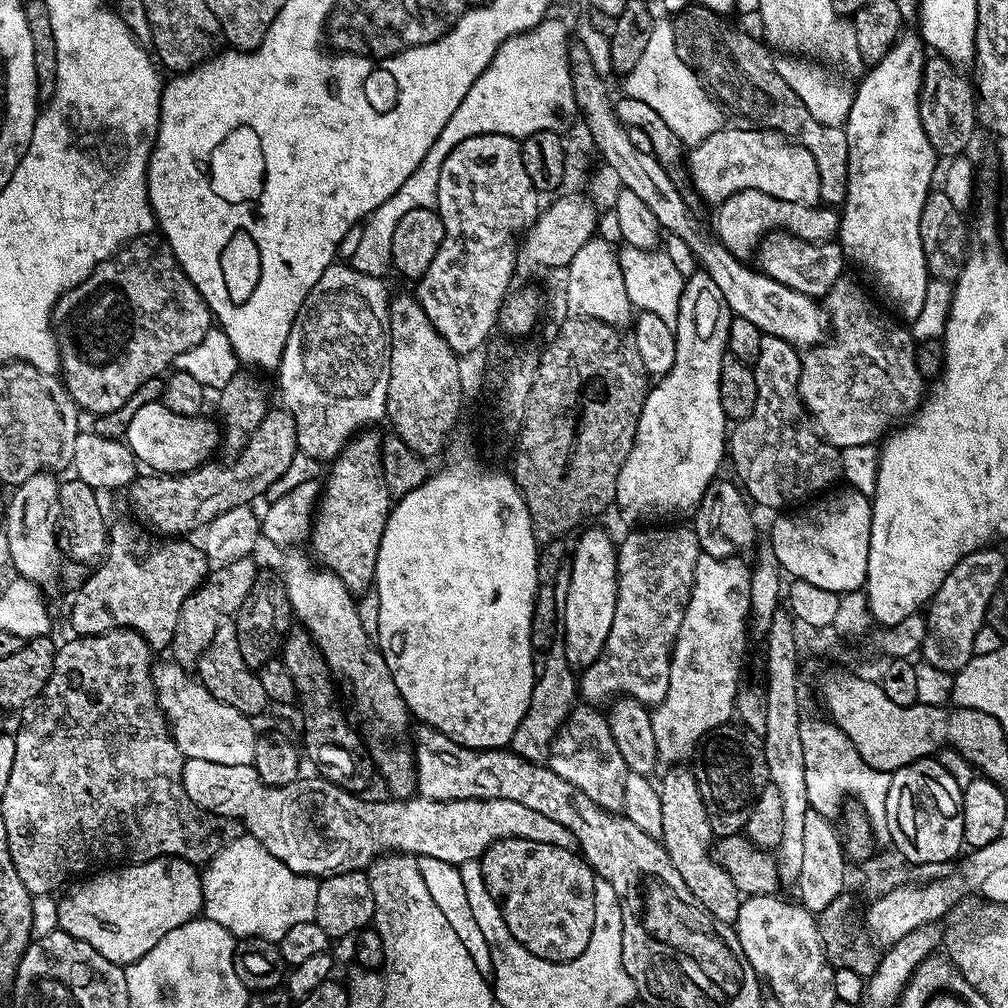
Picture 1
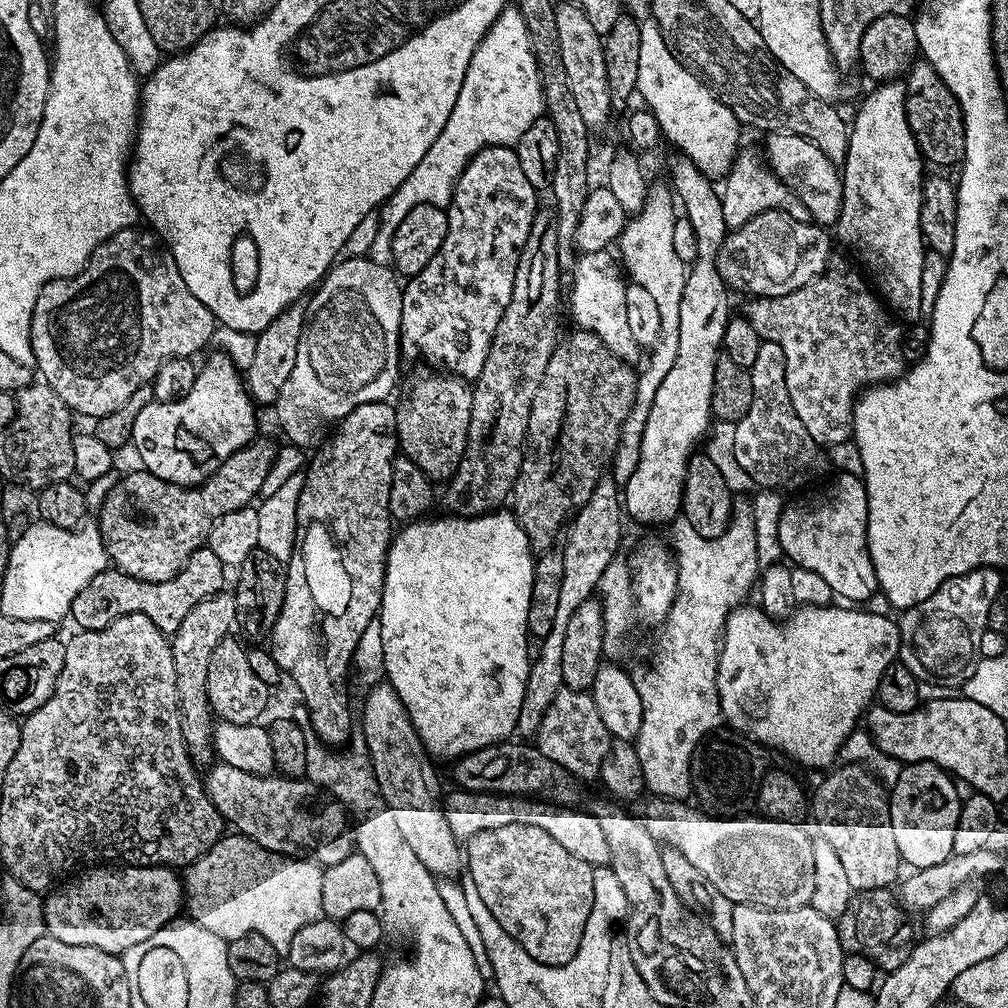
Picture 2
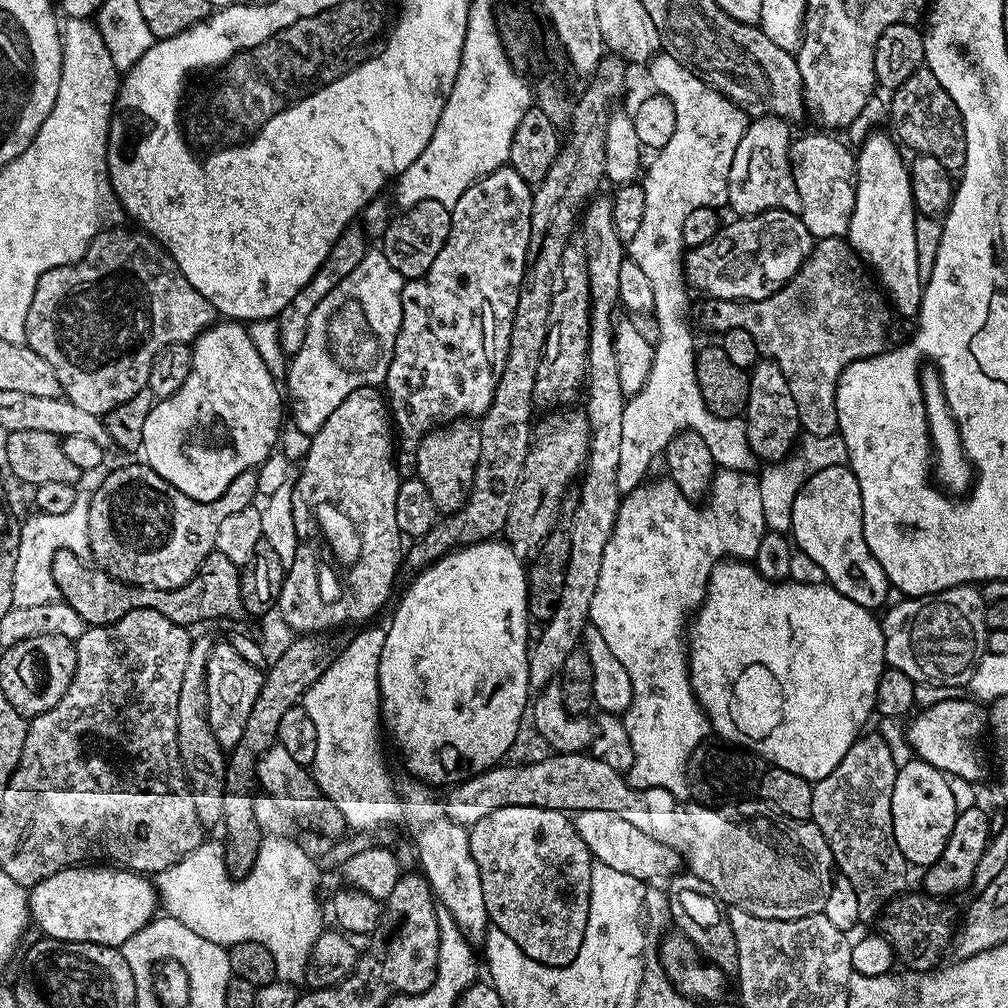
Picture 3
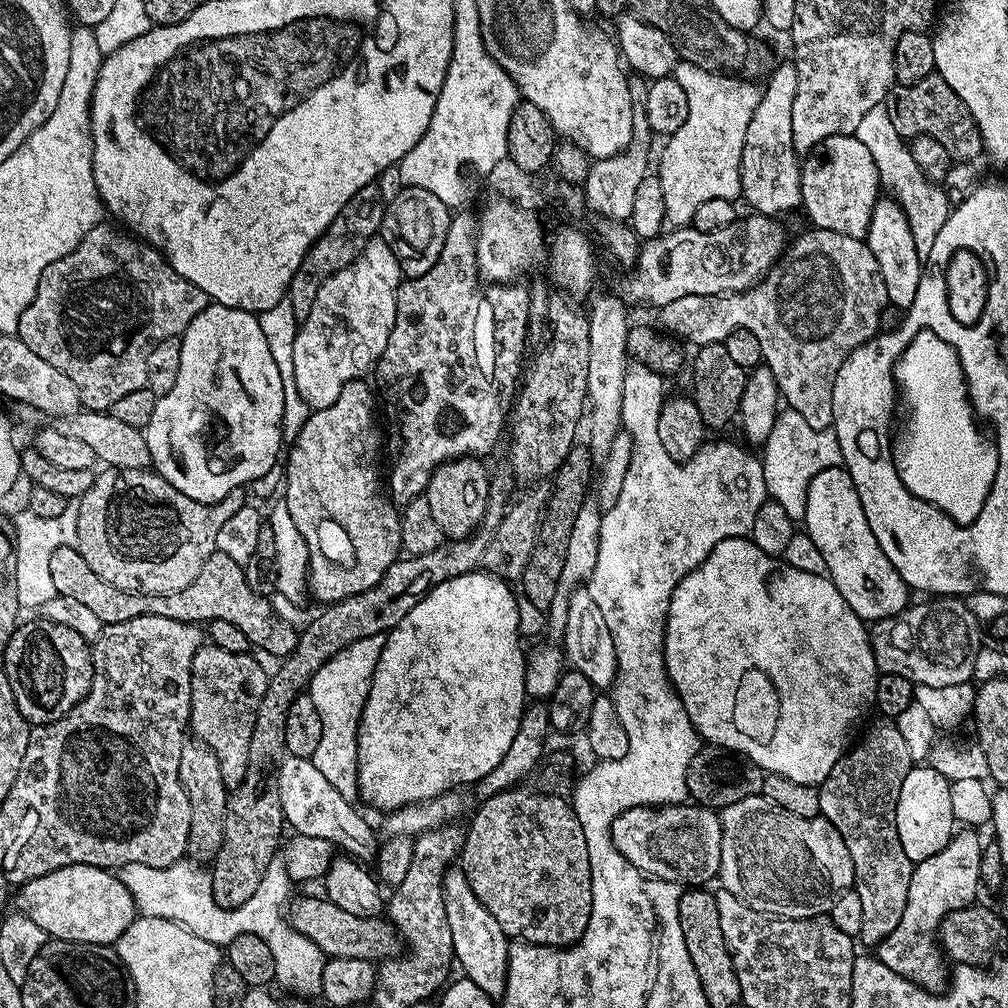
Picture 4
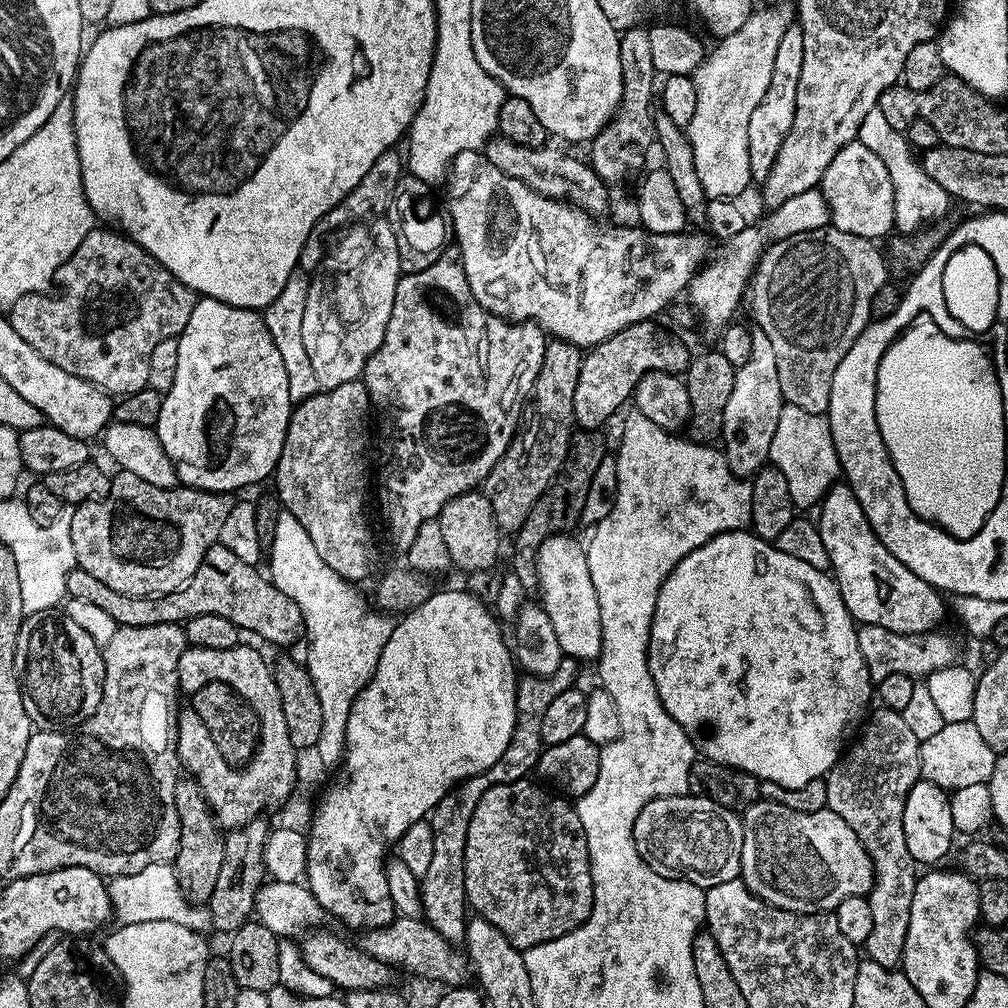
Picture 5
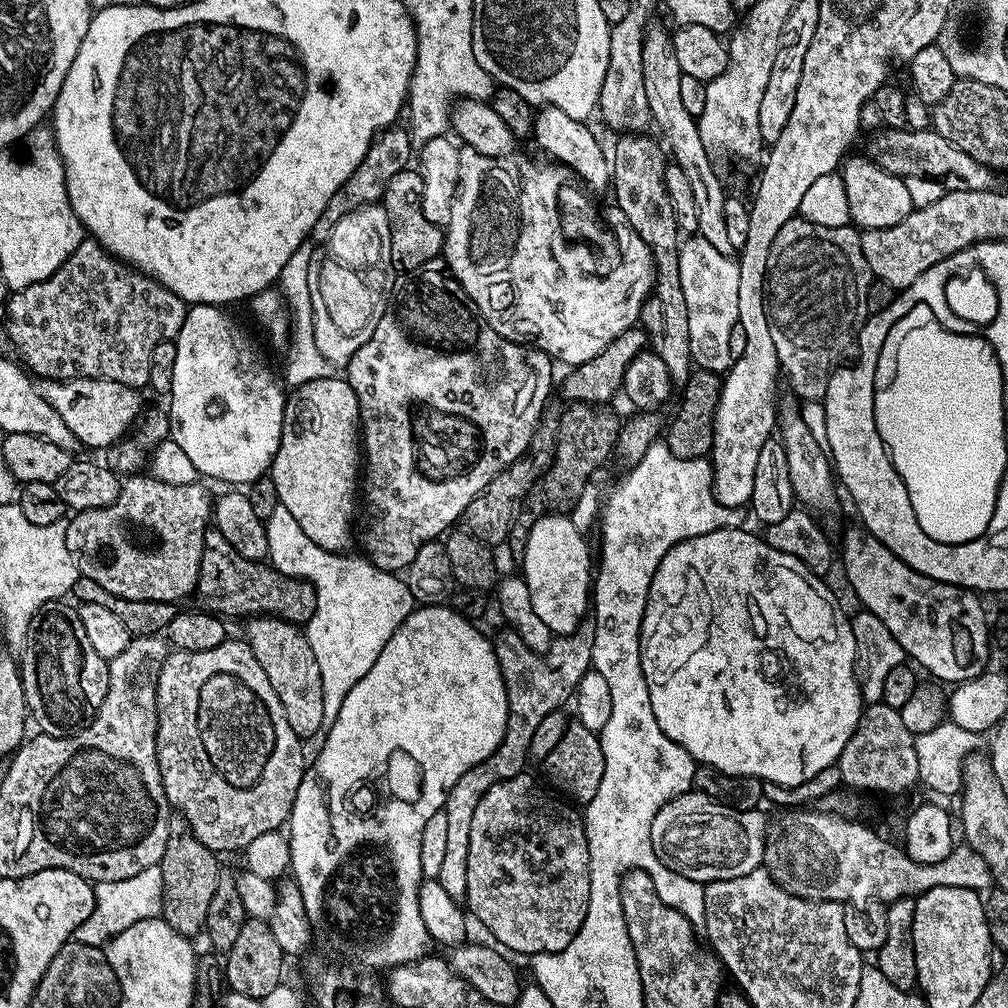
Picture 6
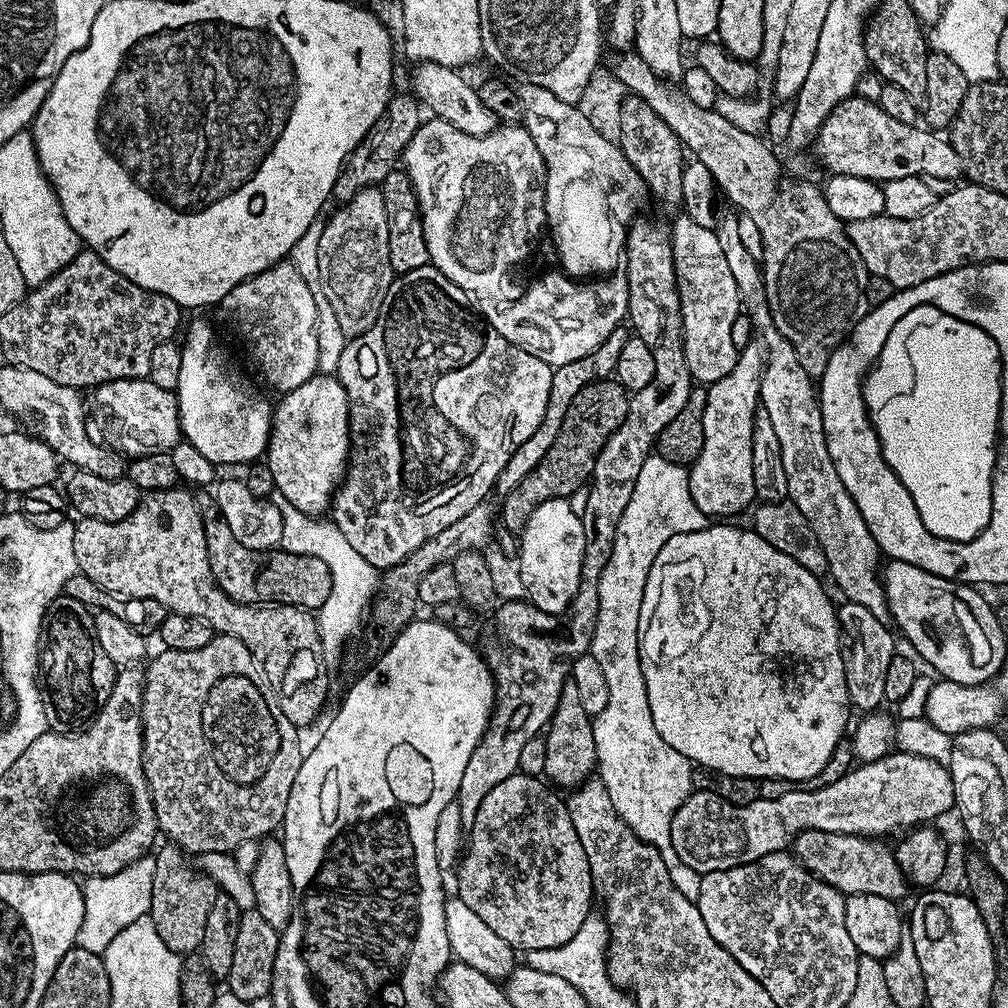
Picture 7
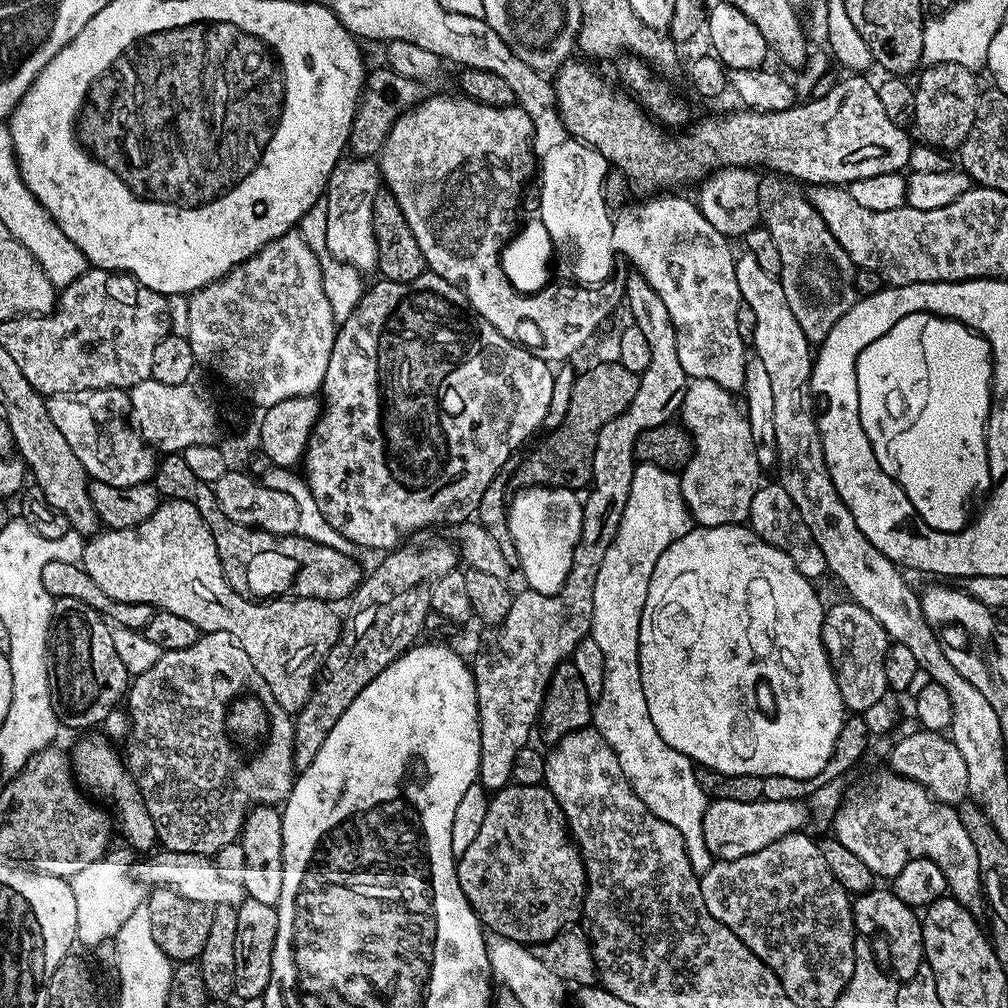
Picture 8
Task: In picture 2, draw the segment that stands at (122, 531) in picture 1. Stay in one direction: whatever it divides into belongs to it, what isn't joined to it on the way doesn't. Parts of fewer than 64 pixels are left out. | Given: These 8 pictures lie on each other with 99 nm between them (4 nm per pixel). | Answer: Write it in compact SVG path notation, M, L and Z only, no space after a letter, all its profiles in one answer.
M207 546L194 550L188 565L167 582L146 582L125 572L109 570L98 574L98 578L90 581L80 591L78 598L74 598L70 616L76 619L77 629L98 632L126 614L146 614L146 618L150 618L158 630L171 634L178 630L178 626L182 626L182 618L186 618L186 614L190 614L198 602L225 591L224 572L225 564Z

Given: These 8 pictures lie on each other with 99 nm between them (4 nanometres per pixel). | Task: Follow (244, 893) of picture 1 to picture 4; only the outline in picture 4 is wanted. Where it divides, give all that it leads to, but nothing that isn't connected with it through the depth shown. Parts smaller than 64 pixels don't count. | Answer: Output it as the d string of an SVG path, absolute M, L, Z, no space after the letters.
M188 858L165 868L130 862L118 869L118 875L122 886L130 890L139 915L173 920L190 930L190 934L198 934L198 938L206 938L206 942L217 946L227 946L242 934L254 934L262 938L262 942L270 946L270 954L274 954L277 985L281 984L296 996L320 996L322 970L327 957L318 946L314 946L314 942L310 942L310 938L298 934L290 922L288 911L294 883L283 859L270 862L258 890L254 890L254 898L242 902L242 906L237 908L223 908L214 902L211 871Z

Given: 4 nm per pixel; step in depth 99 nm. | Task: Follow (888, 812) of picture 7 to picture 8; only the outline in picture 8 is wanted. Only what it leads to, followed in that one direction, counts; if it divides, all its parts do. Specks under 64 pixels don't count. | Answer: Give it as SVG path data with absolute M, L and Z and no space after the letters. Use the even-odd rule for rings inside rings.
M917 730L910 737L897 739L892 752L887 756L886 764L896 775L921 784L934 799L941 800L943 804L956 806L968 796L966 760L962 758L958 746L954 746L951 738L943 732ZM712 800L704 812L704 844L708 852L716 860L733 860L746 858L746 854L754 854L766 846L770 846L778 838L788 836L792 832L801 831L804 823L810 820L810 808L807 803L770 802L755 800L754 802L726 802Z

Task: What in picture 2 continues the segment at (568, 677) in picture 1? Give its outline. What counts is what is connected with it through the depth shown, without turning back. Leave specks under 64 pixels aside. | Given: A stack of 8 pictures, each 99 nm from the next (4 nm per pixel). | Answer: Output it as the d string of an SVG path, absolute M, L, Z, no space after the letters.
M605 474L601 476L598 486L594 486L594 494L590 494L588 501L581 508L576 509L567 525L566 535L563 537L563 540L565 539L564 545L562 545L566 571L562 574L562 595L558 597L558 614L554 618L554 630L550 630L550 634L546 634L539 641L540 657L537 660L535 657L528 669L526 694L522 698L522 710L518 710L518 722L516 723L516 732L519 735L524 735L521 737L535 737L546 710L554 702L554 694L558 694L558 690L564 687L562 682L562 642L566 642L566 624L570 622L574 610L578 610L580 603L593 597L593 594L600 587L600 579L606 570L606 566L610 566L612 561L617 559L619 552L616 551L620 548L620 516L622 517L621 489L611 475Z

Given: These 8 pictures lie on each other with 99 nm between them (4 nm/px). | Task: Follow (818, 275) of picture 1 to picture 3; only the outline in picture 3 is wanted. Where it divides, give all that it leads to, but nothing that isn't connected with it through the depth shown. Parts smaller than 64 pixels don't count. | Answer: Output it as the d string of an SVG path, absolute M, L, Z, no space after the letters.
M766 210L757 216L725 223L710 242L687 249L683 268L687 283L717 300L761 300L774 294L806 262L812 253L814 237L799 215L786 210Z

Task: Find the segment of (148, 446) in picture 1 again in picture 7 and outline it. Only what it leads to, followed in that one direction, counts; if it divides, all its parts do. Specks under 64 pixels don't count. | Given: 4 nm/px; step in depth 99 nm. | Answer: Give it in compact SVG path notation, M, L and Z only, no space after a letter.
M196 320L188 328L180 344L182 370L178 374L178 386L174 389L176 405L180 411L180 430L183 439L193 444L195 449L217 466L223 464L241 464L247 466L259 461L268 450L268 436L272 432L271 403L267 404L260 396L240 388L244 380L238 373L232 372L232 364L224 353L222 345L216 341L216 332L204 320Z

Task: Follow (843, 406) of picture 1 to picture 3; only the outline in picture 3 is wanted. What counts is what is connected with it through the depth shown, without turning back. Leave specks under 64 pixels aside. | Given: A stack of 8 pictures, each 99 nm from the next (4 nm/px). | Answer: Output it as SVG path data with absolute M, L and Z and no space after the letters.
M831 236L816 240L812 253L804 265L774 294L761 300L717 300L707 301L704 308L704 324L717 334L734 330L747 330L758 342L761 357L773 360L786 374L790 382L790 394L794 394L794 406L798 406L801 429L809 436L834 436L838 432L836 413L836 387L840 375L859 360L877 356L889 347L888 325L890 304L885 293L878 287L873 273L869 271L860 256L847 239Z

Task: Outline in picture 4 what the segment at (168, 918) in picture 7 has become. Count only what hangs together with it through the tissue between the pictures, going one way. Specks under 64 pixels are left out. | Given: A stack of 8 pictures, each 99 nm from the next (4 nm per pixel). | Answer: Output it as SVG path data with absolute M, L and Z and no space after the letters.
M195 738L185 739L178 762L178 778L182 782L182 790L186 790L186 798L190 798L190 814L192 815L187 855L196 862L211 862L216 859L218 850L222 850L222 834L226 822L230 788L224 783L218 758L214 758L214 752L210 750L210 746L206 746Z

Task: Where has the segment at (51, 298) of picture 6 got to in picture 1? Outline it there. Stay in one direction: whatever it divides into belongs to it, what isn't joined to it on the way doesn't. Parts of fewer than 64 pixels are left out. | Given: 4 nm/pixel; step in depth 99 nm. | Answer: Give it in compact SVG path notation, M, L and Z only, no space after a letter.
M156 234L139 236L138 239L125 244L120 251L112 255L111 260L102 261L96 271L90 273L81 284L74 286L68 292L63 292L58 298L56 307L52 309L52 331L56 334L56 345L60 351L60 372L63 382L68 388L68 393L74 398L76 407L85 413L92 412L93 417L118 410L147 379L154 379L167 373L170 366L175 365L178 354L186 354L186 350L190 350L190 346L198 346L198 342L202 342L202 338L206 338L208 329L213 327L213 324L214 317L212 311L208 309L208 303L204 301L202 294L198 294L194 282L190 282L190 278L186 278L178 258L174 258L167 242Z

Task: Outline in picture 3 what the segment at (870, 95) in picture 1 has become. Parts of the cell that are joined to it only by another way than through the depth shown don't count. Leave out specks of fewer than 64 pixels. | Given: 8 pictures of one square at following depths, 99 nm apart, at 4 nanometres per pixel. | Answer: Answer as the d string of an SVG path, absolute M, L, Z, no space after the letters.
M877 130L859 145L856 157L856 201L850 214L847 241L878 277L878 284L886 293L891 307L901 317L916 318L920 315L920 303L924 297L925 281L918 278L918 246L914 242L914 226L918 211L911 192L911 174L904 160L901 145L887 131Z

